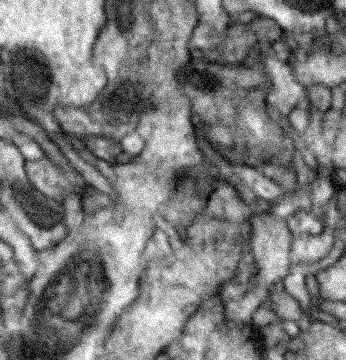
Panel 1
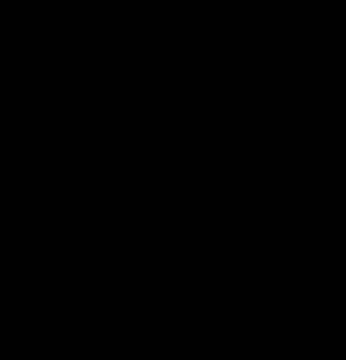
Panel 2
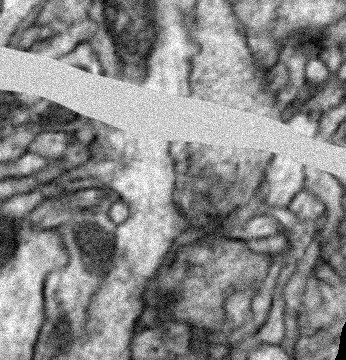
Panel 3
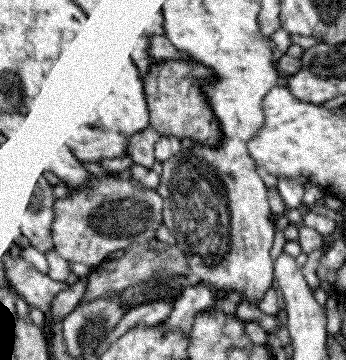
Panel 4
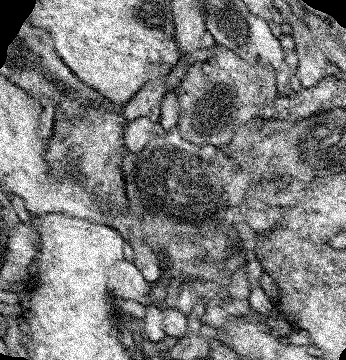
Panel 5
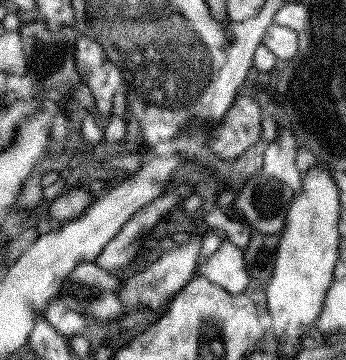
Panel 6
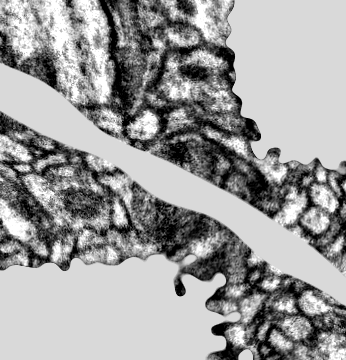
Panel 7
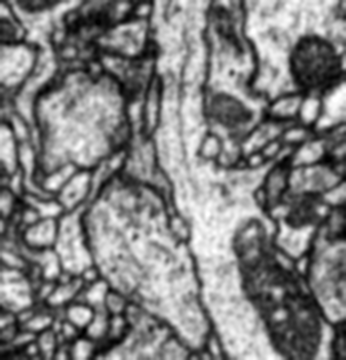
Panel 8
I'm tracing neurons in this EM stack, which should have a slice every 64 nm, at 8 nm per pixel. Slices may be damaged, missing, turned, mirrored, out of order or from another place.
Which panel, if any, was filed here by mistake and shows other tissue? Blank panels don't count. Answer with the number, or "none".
6

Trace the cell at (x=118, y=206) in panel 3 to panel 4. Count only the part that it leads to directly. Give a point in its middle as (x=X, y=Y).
(x=163, y=148)

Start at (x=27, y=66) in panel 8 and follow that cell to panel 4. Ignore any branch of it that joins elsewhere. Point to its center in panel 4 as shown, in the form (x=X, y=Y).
(x=329, y=72)

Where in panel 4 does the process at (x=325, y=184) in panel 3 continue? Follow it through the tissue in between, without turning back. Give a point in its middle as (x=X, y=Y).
(x=308, y=240)

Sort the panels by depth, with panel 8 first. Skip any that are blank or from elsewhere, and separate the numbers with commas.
8, 3, 1, 7, 5, 4

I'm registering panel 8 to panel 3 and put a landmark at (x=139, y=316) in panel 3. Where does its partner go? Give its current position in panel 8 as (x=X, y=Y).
(x=154, y=61)

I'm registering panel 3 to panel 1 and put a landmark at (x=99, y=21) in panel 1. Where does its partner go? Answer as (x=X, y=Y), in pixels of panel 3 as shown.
(x=39, y=316)

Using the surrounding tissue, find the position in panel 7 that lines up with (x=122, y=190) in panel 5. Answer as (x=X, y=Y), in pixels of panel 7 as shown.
(x=211, y=122)

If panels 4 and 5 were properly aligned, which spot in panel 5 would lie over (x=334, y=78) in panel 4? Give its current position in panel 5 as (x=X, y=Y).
(x=5, y=256)

